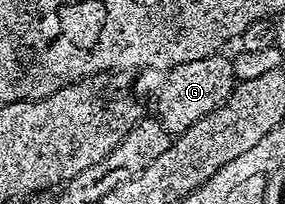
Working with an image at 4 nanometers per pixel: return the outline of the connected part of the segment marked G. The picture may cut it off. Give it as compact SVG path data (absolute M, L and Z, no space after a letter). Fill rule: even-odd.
M216 52L209 56L201 56L201 60L189 60L189 64L177 64L162 75L163 83L159 86L159 95L155 98L154 113L159 123L172 136L183 134L201 116L209 116L213 108L224 102L235 87L232 59L226 53Z

